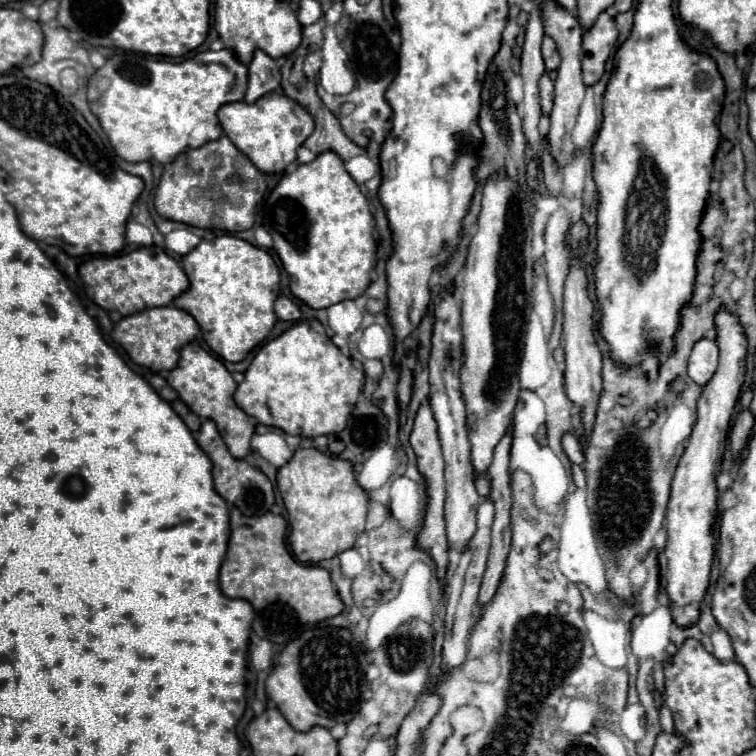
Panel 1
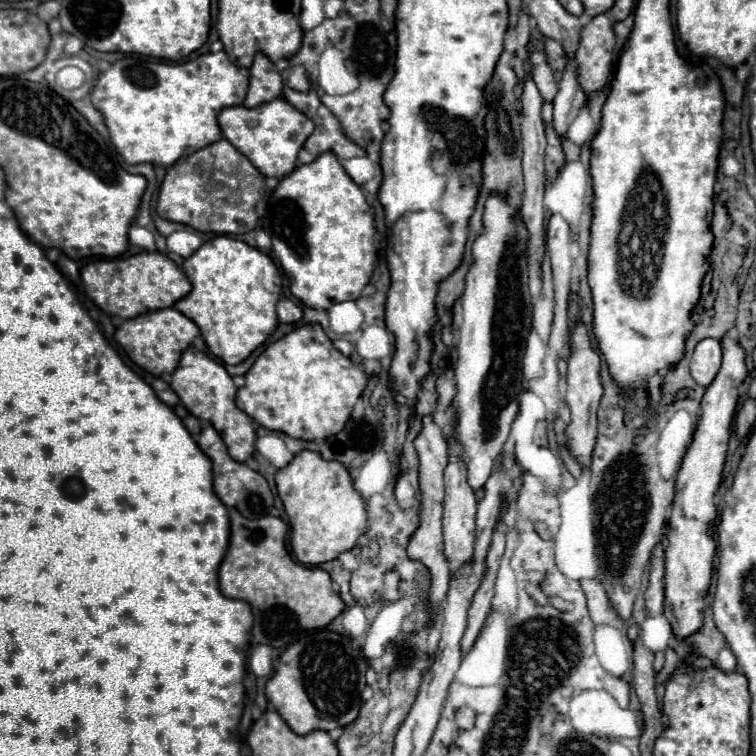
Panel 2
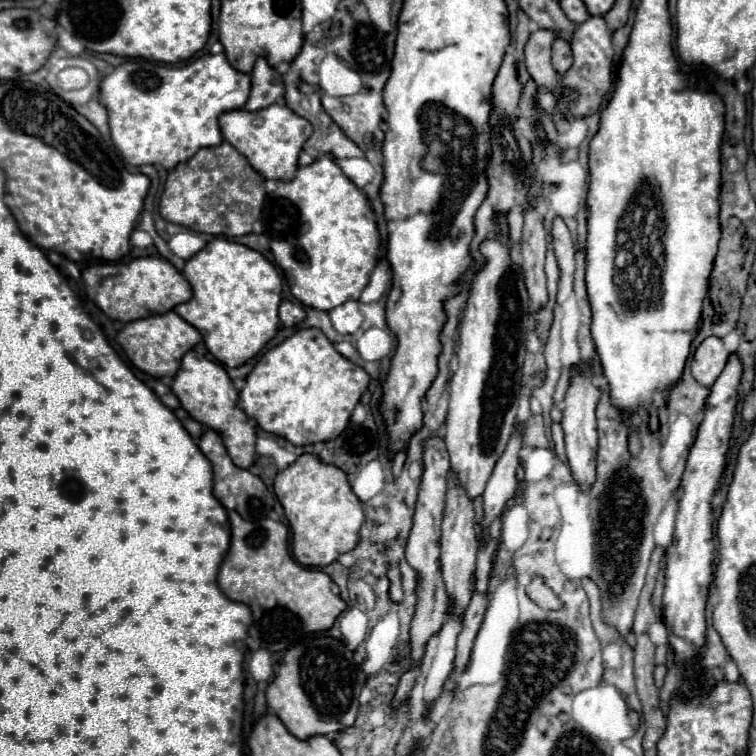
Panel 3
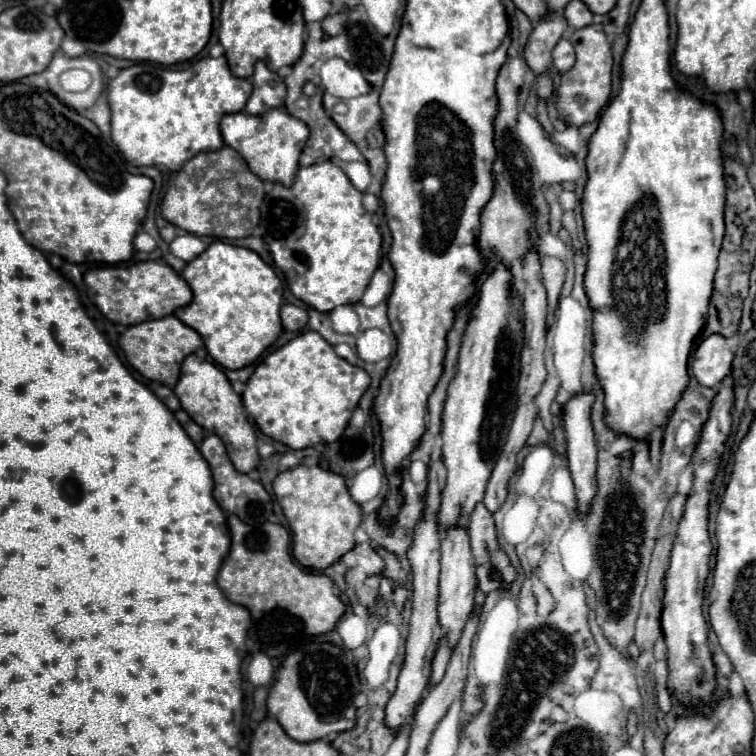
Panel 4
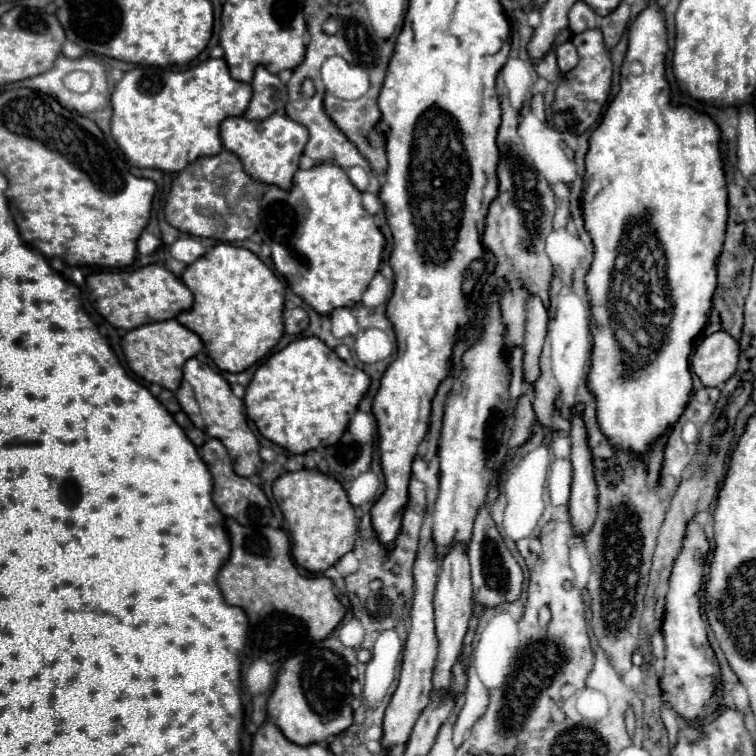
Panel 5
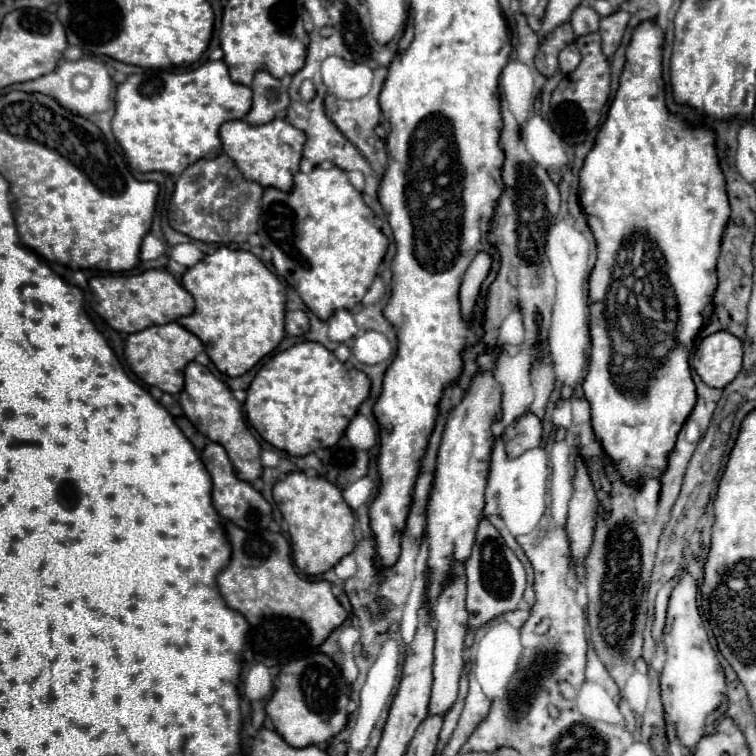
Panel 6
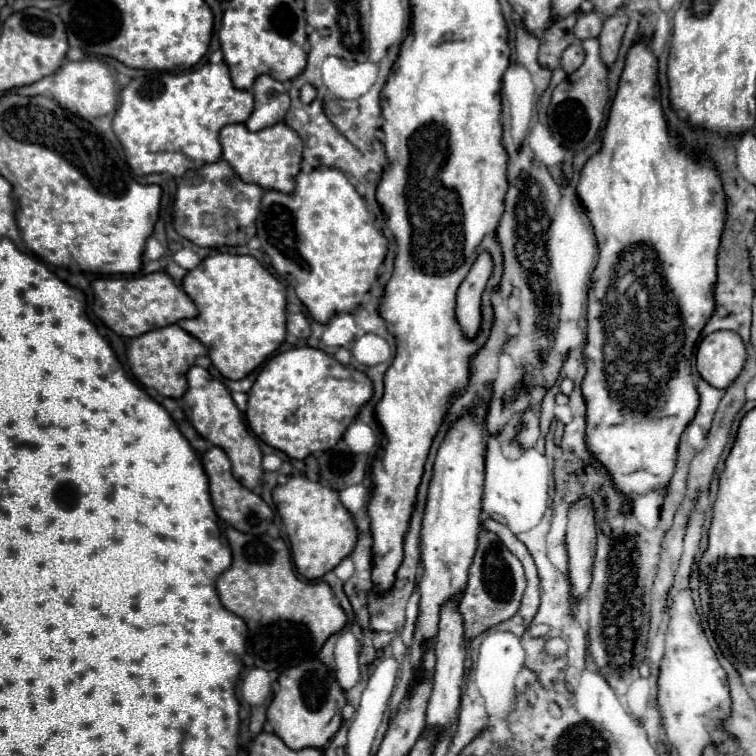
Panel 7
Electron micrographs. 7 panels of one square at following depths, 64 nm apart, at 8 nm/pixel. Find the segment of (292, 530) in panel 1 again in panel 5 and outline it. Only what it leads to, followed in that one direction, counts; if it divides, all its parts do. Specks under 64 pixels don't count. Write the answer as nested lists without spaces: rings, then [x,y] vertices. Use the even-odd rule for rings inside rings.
[[[318,470],[284,472],[272,484],[274,498],[283,514],[283,528],[292,543],[292,558],[308,572],[324,572],[354,548],[358,536],[356,508],[338,480]]]

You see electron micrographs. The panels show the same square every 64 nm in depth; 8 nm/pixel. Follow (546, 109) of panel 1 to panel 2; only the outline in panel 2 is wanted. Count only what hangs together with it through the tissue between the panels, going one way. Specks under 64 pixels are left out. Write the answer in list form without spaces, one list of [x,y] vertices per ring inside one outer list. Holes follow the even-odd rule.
[[[540,36],[538,42],[538,50],[530,54],[530,62],[532,62],[532,74],[534,74],[534,82],[544,98],[544,102],[552,102],[556,92],[558,92],[558,82],[554,80],[554,74],[546,62],[546,54],[544,54],[544,38]]]

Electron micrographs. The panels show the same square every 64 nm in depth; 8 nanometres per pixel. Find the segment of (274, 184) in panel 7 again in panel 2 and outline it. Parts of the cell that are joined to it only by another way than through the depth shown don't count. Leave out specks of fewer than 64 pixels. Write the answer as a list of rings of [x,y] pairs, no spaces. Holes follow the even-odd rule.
[[[282,98],[264,102],[256,108],[246,108],[246,106],[224,108],[224,112],[220,112],[218,116],[218,122],[224,138],[230,140],[230,144],[236,150],[248,156],[248,160],[252,160],[252,164],[264,176],[276,176],[276,178],[282,178],[296,168],[298,150],[314,130],[312,120],[308,120],[308,116],[292,108],[292,104],[288,104]]]

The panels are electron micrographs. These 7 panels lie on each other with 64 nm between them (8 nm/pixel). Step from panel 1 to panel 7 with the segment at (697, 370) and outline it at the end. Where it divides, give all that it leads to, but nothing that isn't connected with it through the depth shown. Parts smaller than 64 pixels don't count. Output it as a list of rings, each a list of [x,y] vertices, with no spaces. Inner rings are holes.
[[[720,330],[708,334],[696,352],[696,370],[714,388],[728,388],[740,374],[746,348],[736,332]]]

